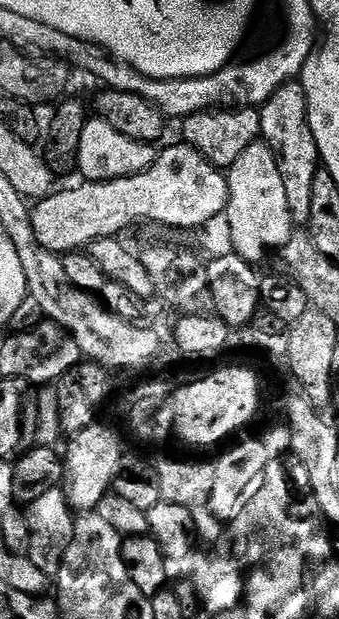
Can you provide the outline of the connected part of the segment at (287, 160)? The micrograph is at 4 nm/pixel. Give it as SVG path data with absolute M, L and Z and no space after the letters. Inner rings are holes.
M288 82L276 89L276 93L272 93L270 100L262 104L260 110L261 138L274 151L280 174L284 179L285 196L288 197L293 222L298 225L309 224L312 211L312 181L320 170L320 160L316 137L312 137L308 121L306 90L302 88L301 82Z

